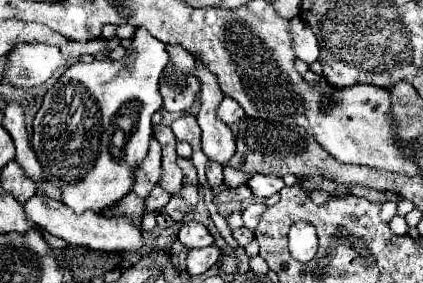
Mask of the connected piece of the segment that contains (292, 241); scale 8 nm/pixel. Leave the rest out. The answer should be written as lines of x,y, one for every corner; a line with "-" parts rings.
295,221
289,231
289,251
293,259
309,263
318,249
316,229
307,221

